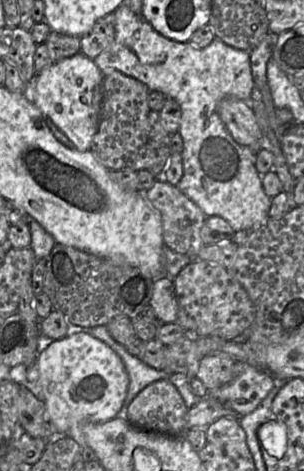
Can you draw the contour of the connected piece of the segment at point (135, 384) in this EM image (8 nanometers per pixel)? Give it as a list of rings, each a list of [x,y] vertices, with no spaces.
[[[72,323],[68,324],[67,337],[78,332],[88,333],[103,341],[117,353],[124,364],[129,377],[129,386],[123,406],[117,414],[118,418],[127,419],[128,407],[142,389],[155,381],[167,379],[170,376],[168,373],[164,372],[164,370],[157,370],[129,354],[124,346],[112,338],[105,325],[81,327],[73,325]]]

